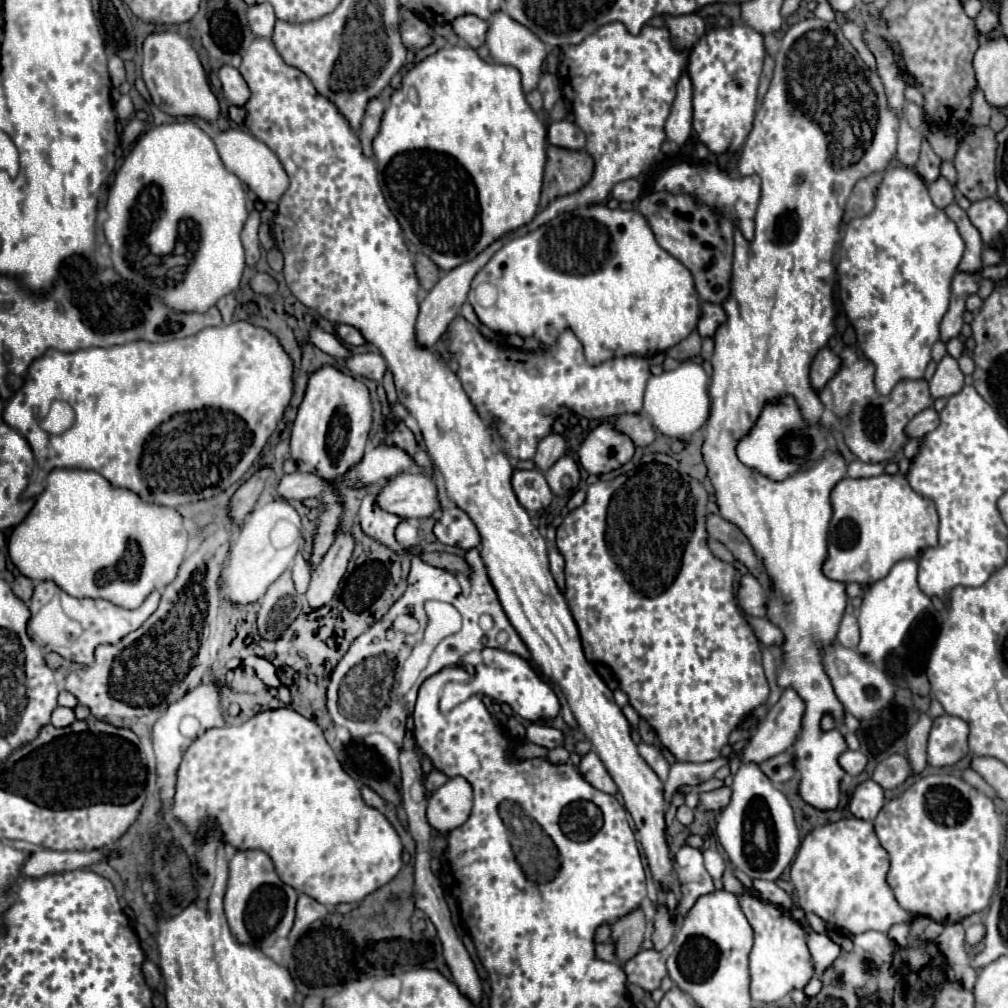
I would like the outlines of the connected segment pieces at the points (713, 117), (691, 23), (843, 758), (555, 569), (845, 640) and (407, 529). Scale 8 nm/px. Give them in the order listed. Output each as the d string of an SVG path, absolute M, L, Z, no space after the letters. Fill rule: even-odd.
M742 24L710 30L692 46L686 66L694 90L692 128L698 142L712 154L738 152L752 132L764 56L762 34Z
M686 14L678 18L666 16L666 26L670 34L674 34L674 42L678 42L678 46L686 46L688 50L704 34L704 22L696 14Z
M846 750L846 752L842 752L842 754L838 756L840 768L842 768L846 774L850 774L850 776L860 774L860 772L864 770L866 762L868 762L866 756L864 756L862 752L854 752L854 750Z
M550 550L550 572L556 580L556 586L560 588L560 592L564 594L566 592L566 584L564 584L564 560L562 556L558 554L558 550Z
M844 614L840 620L840 628L836 634L836 642L846 648L856 648L858 644L858 622L854 614Z
M404 520L398 528L396 528L396 540L400 546L410 548L416 546L420 542L420 528L414 520Z

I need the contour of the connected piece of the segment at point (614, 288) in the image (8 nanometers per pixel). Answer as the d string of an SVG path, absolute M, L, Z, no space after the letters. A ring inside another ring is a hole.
M604 204L580 206L530 234L506 242L472 280L470 304L478 320L492 332L536 338L550 348L570 328L582 342L584 356L592 366L622 356L652 358L658 352L666 352L688 338L702 318L702 306L690 270L660 248L648 220L636 210L610 210ZM480 282L498 288L498 300L490 308L480 306L474 298L474 288Z

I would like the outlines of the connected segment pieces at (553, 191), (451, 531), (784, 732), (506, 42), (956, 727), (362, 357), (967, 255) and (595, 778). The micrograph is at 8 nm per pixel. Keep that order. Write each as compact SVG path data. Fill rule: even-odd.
M548 146L546 152L548 162L540 198L542 208L554 198L580 190L594 174L594 160L586 150L562 150L558 146Z
M458 506L444 508L440 520L434 526L434 534L438 542L446 546L458 546L462 550L476 548L480 544L480 534L470 520L470 516Z
M786 688L744 748L744 762L760 764L766 758L792 750L802 730L804 712L806 702L794 688Z
M504 12L494 14L494 18L490 18L488 24L490 24L490 30L486 36L486 46L490 48L490 54L494 56L494 60L500 64L510 64L510 66L518 68L522 74L524 92L534 90L538 86L540 76L542 76L542 66L544 66L544 58L546 58L546 44L536 34L526 30L526 26L522 26L520 22L514 22Z
M944 714L932 724L928 736L928 764L950 766L968 754L968 724L962 718Z
M366 352L366 354L354 354L346 360L346 368L352 370L354 374L360 374L364 378L370 378L370 380L382 380L384 378L384 372L388 370L384 358L376 352Z
M952 202L950 206L946 206L944 212L956 222L958 232L960 232L960 236L966 242L966 252L962 256L962 262L960 262L958 270L960 272L980 270L982 268L982 240L980 240L978 230L972 226L972 222L966 216L966 212L956 202Z
M588 752L586 756L582 756L582 762L580 762L578 768L582 770L582 776L584 776L594 788L598 788L598 790L602 790L602 792L606 792L606 794L616 794L616 792L618 792L618 788L616 788L612 776L608 774L608 770L606 770L606 766L602 764L602 760L598 758L598 754Z

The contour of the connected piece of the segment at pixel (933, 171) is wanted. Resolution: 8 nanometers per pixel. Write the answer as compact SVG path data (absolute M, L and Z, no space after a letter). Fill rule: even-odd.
M924 142L922 144L922 152L920 152L920 158L918 158L918 164L916 164L916 172L926 180L926 182L932 182L934 178L940 176L940 158L932 152L930 144Z

